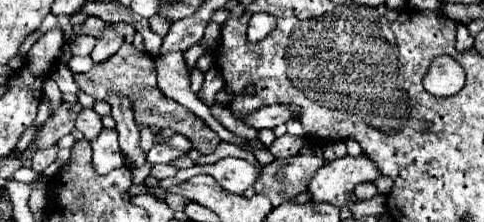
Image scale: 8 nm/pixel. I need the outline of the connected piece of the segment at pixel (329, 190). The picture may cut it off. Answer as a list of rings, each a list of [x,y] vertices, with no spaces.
[[[362,154],[358,158],[346,156],[334,162],[324,164],[316,170],[314,178],[308,184],[308,194],[312,204],[332,204],[332,206],[348,206],[356,204],[354,186],[360,182],[372,182],[378,178],[378,168]]]

